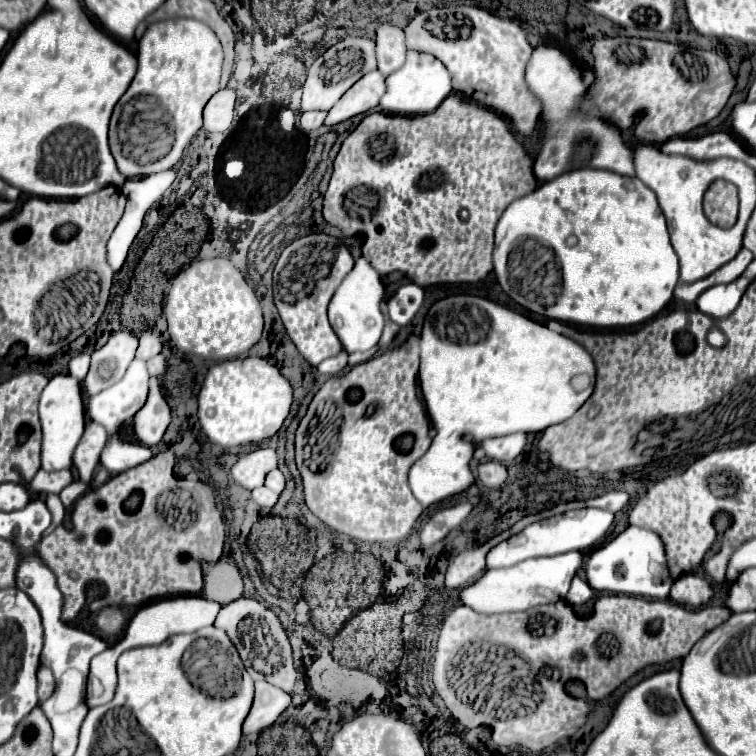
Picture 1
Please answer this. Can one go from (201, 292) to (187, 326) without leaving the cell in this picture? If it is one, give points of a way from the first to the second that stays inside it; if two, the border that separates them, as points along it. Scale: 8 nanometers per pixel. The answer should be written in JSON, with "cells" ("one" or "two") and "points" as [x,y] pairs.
{"cells":"one","points":[[191,315]]}

